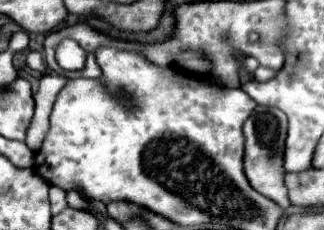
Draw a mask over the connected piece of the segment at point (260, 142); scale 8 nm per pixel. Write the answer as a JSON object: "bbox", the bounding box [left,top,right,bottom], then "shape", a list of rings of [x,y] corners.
{"bbox":[244,108,288,208],"shape":[[[256,108],[250,118],[244,122],[244,136],[246,136],[246,154],[244,154],[244,170],[250,186],[260,192],[262,196],[274,200],[280,208],[288,208],[288,196],[284,186],[284,166],[282,166],[282,154],[284,154],[284,140],[286,140],[286,126],[288,120],[284,112],[278,108]]]}

